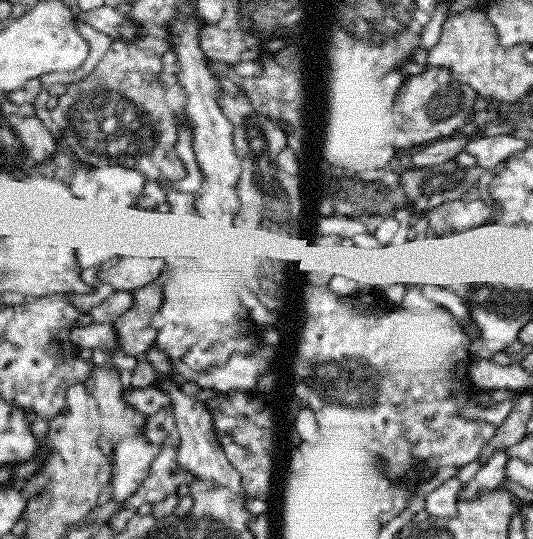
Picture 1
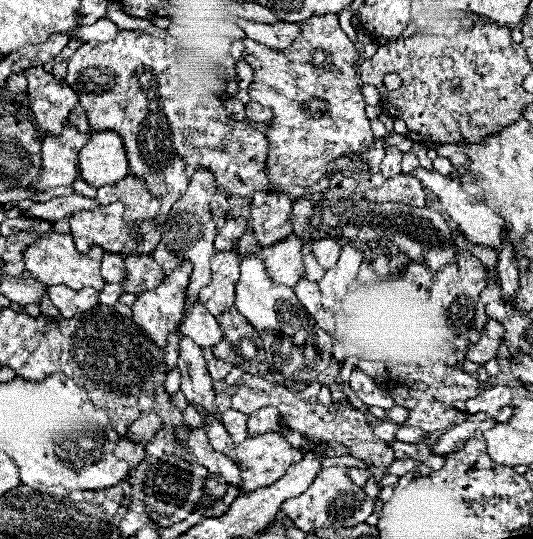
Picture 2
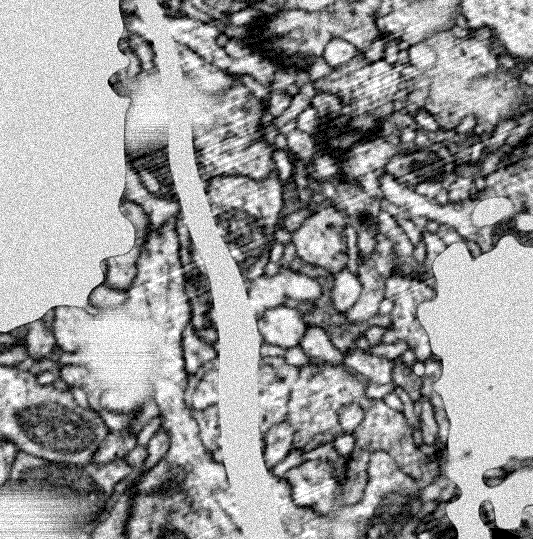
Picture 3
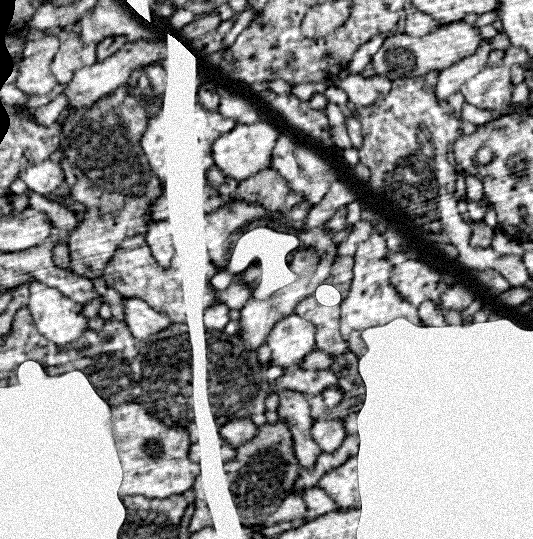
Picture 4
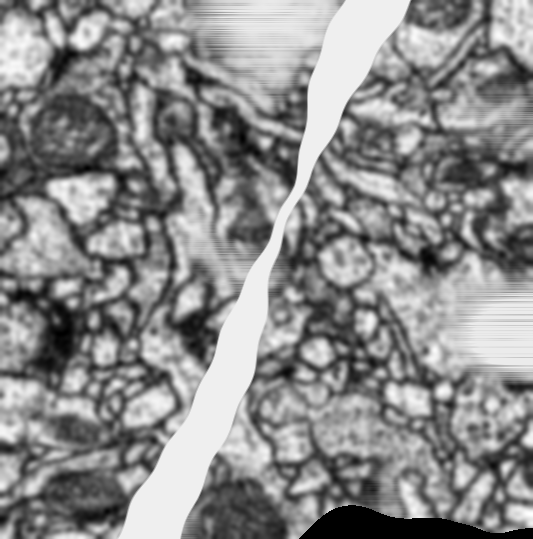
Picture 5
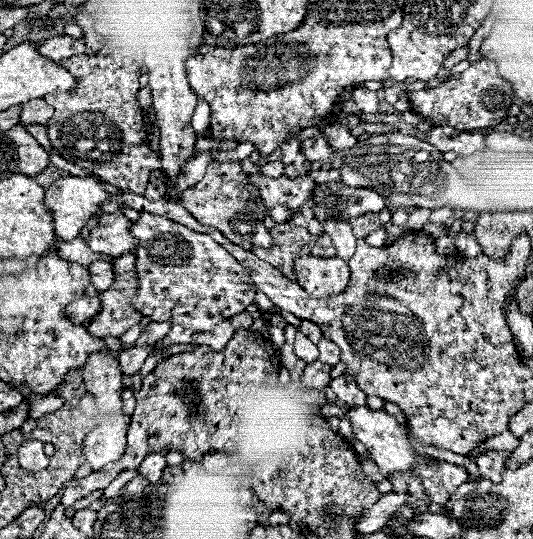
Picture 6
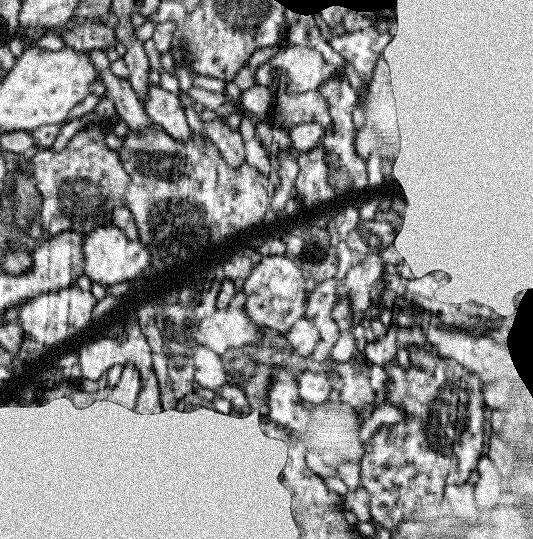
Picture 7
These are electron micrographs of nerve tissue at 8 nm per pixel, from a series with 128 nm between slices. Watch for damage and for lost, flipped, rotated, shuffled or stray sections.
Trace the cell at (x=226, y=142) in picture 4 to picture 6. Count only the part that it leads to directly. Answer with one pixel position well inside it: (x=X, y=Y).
(x=74, y=198)

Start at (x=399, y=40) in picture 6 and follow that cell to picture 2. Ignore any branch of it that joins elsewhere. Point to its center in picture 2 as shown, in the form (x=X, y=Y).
(x=394, y=16)

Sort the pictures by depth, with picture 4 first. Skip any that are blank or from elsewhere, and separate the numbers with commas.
4, 2, 7, 3, 5, 1, 6

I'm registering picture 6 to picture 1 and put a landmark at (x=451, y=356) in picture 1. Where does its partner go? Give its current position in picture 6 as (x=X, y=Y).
(x=489, y=339)

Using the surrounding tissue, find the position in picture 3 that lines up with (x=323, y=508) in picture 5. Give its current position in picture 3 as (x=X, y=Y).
(x=287, y=488)

